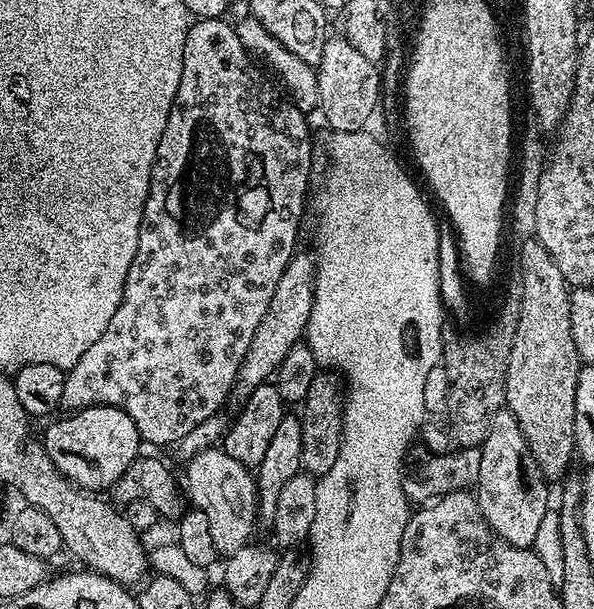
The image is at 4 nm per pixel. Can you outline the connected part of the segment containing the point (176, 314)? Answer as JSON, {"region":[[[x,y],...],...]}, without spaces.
{"region":[[[223,17],[201,18],[189,25],[186,44],[184,45],[184,55],[182,56],[182,80],[178,80],[178,92],[174,96],[174,104],[170,108],[170,116],[166,120],[166,128],[162,132],[162,140],[156,149],[156,159],[152,165],[150,192],[144,205],[144,215],[142,216],[140,235],[138,236],[138,252],[134,252],[134,260],[130,264],[130,272],[126,276],[124,299],[118,304],[118,312],[114,312],[114,317],[110,319],[110,324],[106,324],[106,332],[102,332],[102,336],[98,336],[98,340],[94,340],[94,344],[90,344],[90,348],[86,348],[86,352],[82,352],[82,360],[78,360],[78,364],[74,364],[72,369],[64,375],[64,387],[62,388],[60,405],[65,411],[75,412],[85,410],[87,406],[116,406],[134,419],[141,439],[145,443],[153,442],[156,446],[168,446],[171,442],[172,445],[179,444],[186,436],[186,432],[194,432],[194,428],[198,428],[198,424],[202,420],[206,420],[211,414],[217,413],[221,409],[220,405],[227,400],[228,394],[230,398],[230,395],[233,393],[236,379],[240,372],[240,365],[250,348],[250,340],[254,340],[254,328],[258,328],[262,316],[266,316],[266,308],[270,308],[270,296],[274,296],[274,288],[278,288],[278,280],[282,276],[286,264],[297,251],[296,237],[300,234],[300,217],[304,214],[304,193],[308,190],[308,177],[312,174],[312,138],[308,135],[308,122],[304,119],[307,118],[305,111],[299,110],[287,97],[284,97],[285,99],[280,98],[279,92],[260,75],[259,68],[255,66],[257,63],[254,61],[253,55],[249,54],[248,50],[238,40],[235,27],[230,24],[227,26],[224,22],[226,21]]]}

